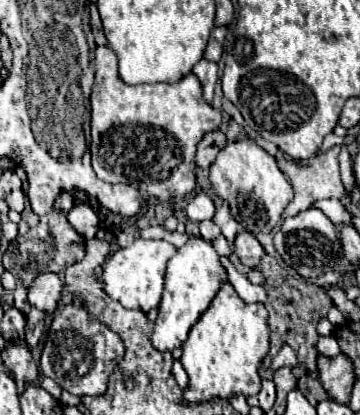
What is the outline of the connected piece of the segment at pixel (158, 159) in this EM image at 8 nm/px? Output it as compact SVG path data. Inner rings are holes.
M99 46L95 56L95 82L91 90L91 158L95 174L109 184L129 184L161 202L185 198L195 188L195 146L209 132L217 130L223 114L213 110L201 94L197 76L189 74L175 84L139 84L129 86L117 74L117 56L109 46Z

